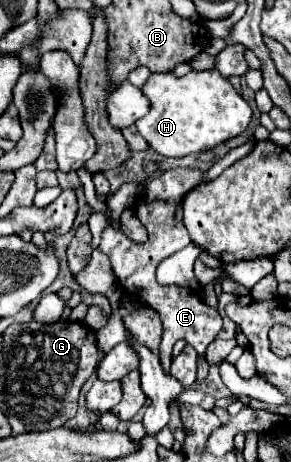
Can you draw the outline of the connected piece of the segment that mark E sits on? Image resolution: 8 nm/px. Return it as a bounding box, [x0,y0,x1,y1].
[100,166,222,374]

